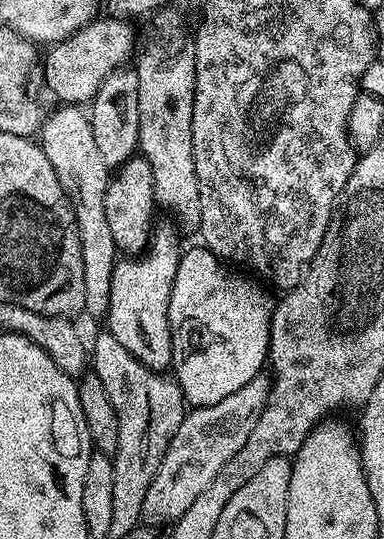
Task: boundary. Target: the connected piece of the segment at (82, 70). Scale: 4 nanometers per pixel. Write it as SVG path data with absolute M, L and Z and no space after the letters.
M122 18L110 20L95 19L85 28L71 34L67 40L53 45L45 53L46 88L66 106L82 106L93 100L100 90L104 78L127 63L130 51L134 48L134 32Z

